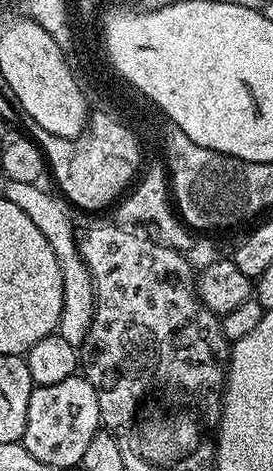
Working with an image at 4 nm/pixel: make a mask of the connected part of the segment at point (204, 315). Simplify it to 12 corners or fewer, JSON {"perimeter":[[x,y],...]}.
{"perimeter":[[78,233],[95,309],[81,372],[127,432],[168,380],[211,414],[229,341],[176,248]]}

